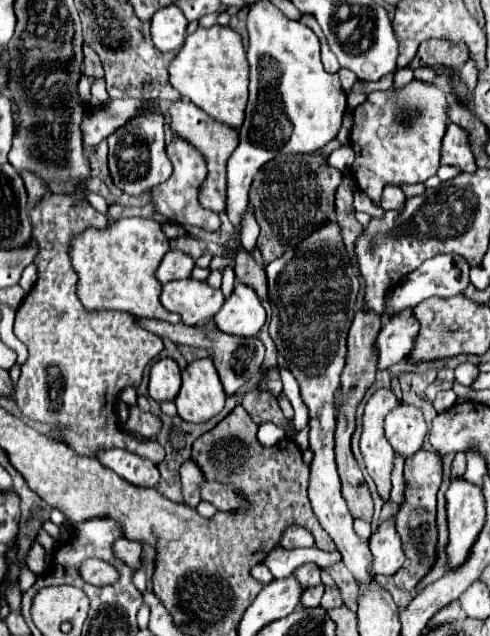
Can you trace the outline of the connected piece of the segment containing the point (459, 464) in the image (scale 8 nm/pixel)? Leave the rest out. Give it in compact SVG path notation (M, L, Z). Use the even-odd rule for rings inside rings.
M456 453L454 461L452 461L452 479L460 479L464 475L464 469L466 469L466 455Z

